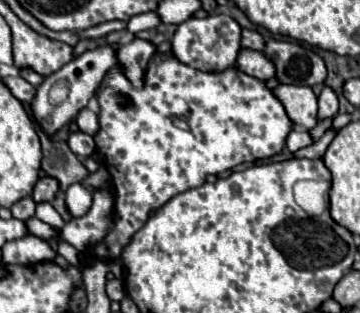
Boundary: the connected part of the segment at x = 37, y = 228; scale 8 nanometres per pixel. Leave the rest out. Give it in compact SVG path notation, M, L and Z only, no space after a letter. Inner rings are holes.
M37 217L27 219L27 221L25 221L25 227L27 227L29 233L33 233L33 235L37 235L37 237L45 239L45 241L49 241L51 237L57 237L57 235L55 235L55 231L53 231L49 225L45 225L43 221L39 221Z

